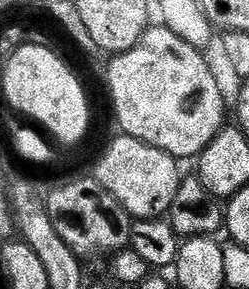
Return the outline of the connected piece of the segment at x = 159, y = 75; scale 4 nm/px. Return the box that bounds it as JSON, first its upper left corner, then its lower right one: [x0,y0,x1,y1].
[106,27,227,159]

